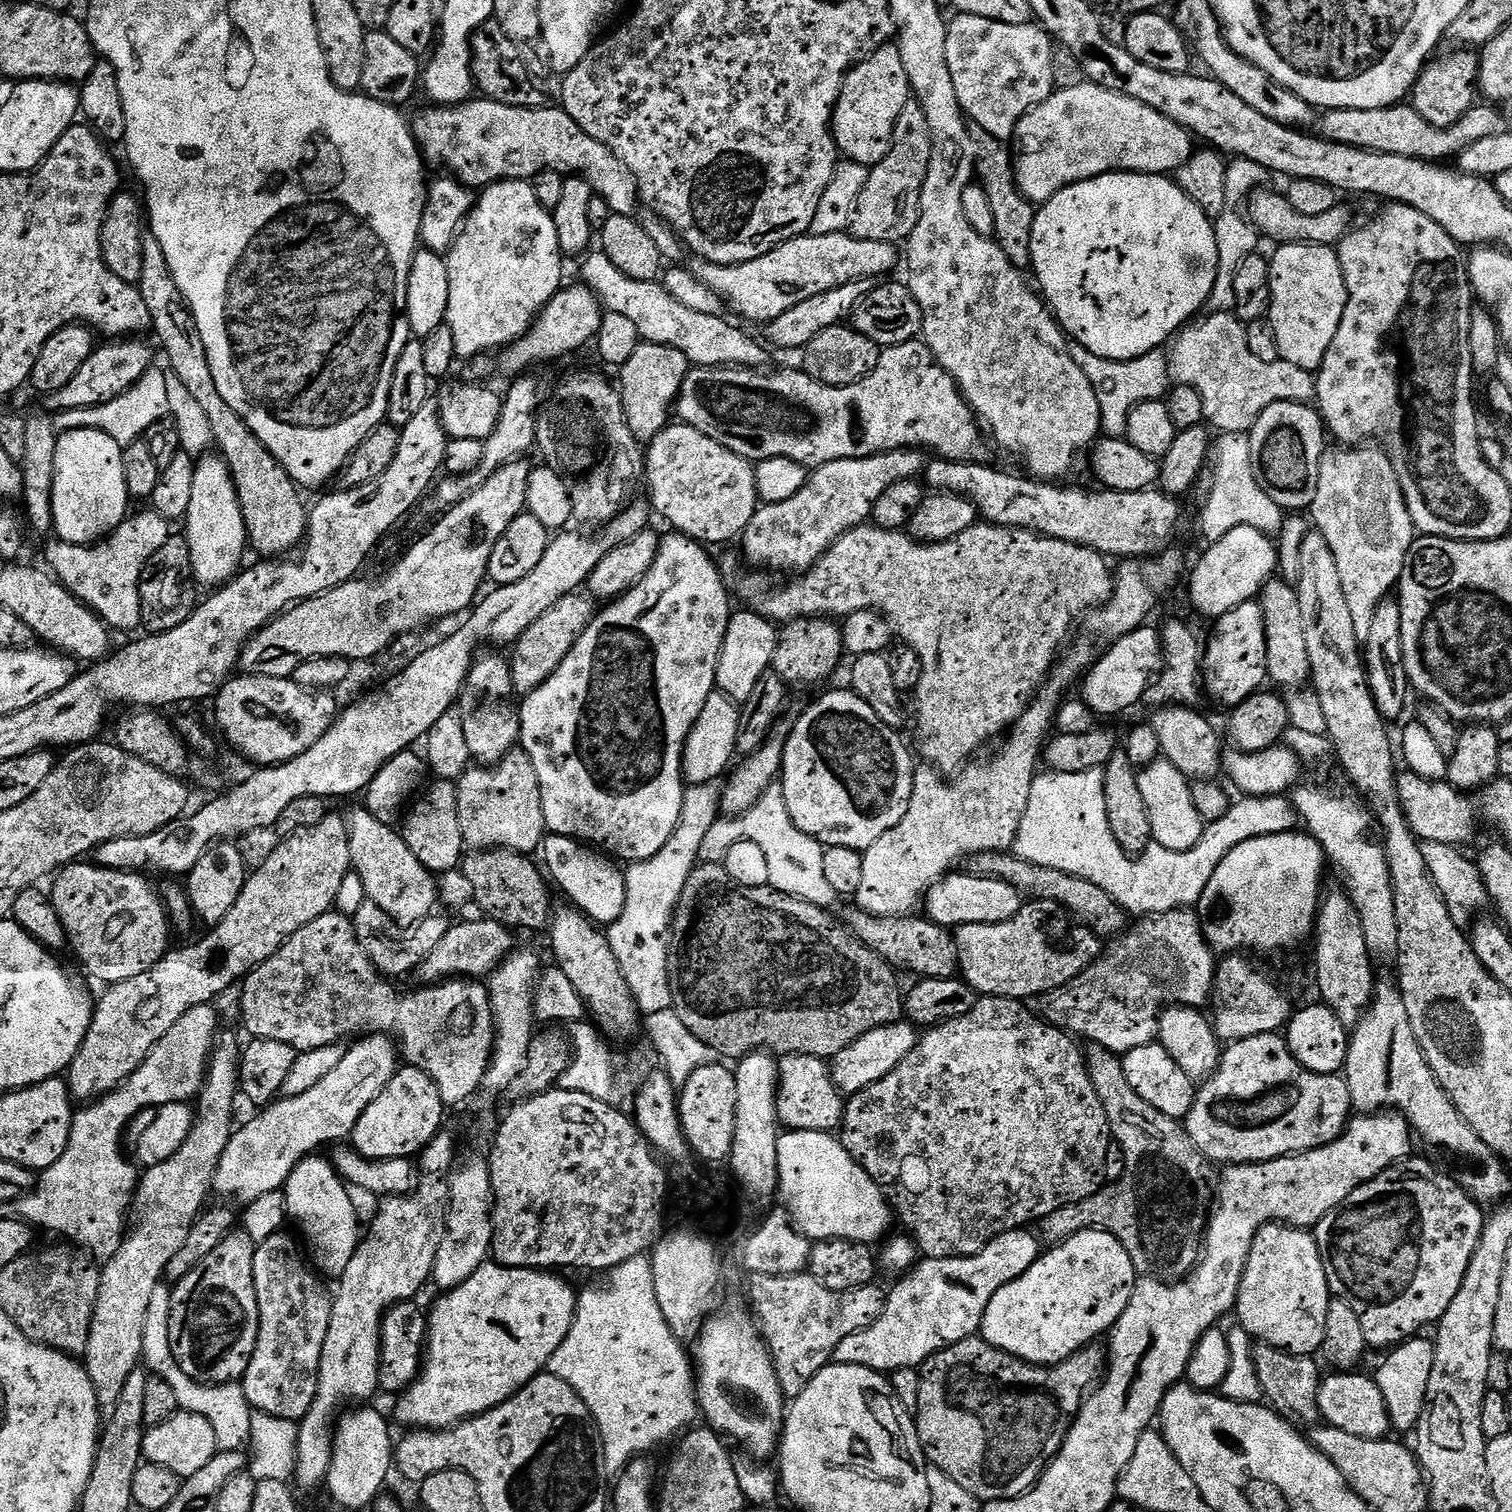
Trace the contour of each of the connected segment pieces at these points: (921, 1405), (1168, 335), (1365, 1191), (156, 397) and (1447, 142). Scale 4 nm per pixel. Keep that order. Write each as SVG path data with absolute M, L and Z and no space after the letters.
M979 1335L971 1336L962 1342L958 1342L954 1346L943 1348L940 1352L935 1352L918 1369L920 1374L918 1410L914 1414L916 1433L918 1434L920 1445L924 1451L924 1456L928 1459L929 1465L938 1470L942 1470L942 1474L954 1478L954 1482L958 1482L958 1486L962 1486L962 1490L966 1490L971 1496L976 1497L981 1502L987 1502L989 1500L1013 1500L1014 1497L1027 1492L1029 1488L1034 1487L1036 1481L1044 1473L1045 1468L1052 1463L1052 1459L1060 1453L1060 1447L1066 1438L1069 1426L1072 1425L1073 1420L1076 1419L1076 1415L1079 1414L1080 1407L1084 1404L1090 1389L1101 1379L1102 1373L1105 1371L1105 1349L1103 1347L1096 1347L1100 1346L1089 1346L1078 1350L1070 1358L1066 1358L1062 1362L1051 1366L1028 1364L1024 1360L1014 1358L1010 1354L1006 1354L1002 1350L990 1346L990 1342L986 1342Z
M1107 172L1092 180L1080 180L1079 183L1071 184L1069 188L1054 194L1054 198L1050 198L1045 204L1039 205L1034 218L1030 254L1032 255L1031 271L1036 272L1035 283L1038 288L1040 283L1039 291L1052 315L1056 317L1056 323L1075 343L1086 346L1090 354L1098 354L1098 358L1107 360L1133 360L1145 356L1148 352L1163 349L1165 347L1163 344L1167 345L1193 319L1191 316L1200 307L1203 309L1207 305L1214 290L1220 257L1213 221L1180 189L1175 179L1167 175L1147 176L1141 172Z
M1409 1158L1396 1165L1395 1168L1388 1168L1382 1174L1378 1174L1370 1182L1358 1186L1354 1191L1337 1206L1333 1212L1326 1214L1314 1229L1316 1245L1320 1251L1320 1257L1326 1270L1326 1282L1328 1291L1335 1299L1346 1302L1346 1306L1354 1309L1354 1314L1358 1314L1358 1319L1362 1321L1362 1330L1366 1333L1366 1342L1369 1349L1384 1348L1391 1350L1397 1344L1402 1344L1406 1340L1411 1340L1424 1327L1439 1324L1442 1314L1450 1310L1450 1302L1454 1302L1454 1294L1458 1294L1458 1289L1462 1286L1462 1280L1466 1278L1466 1268L1470 1266L1470 1258L1474 1258L1474 1250L1478 1246L1478 1238L1482 1238L1482 1230L1486 1219L1486 1212L1481 1205L1472 1199L1471 1195L1463 1187L1460 1188L1448 1176L1443 1176L1436 1168L1431 1168L1424 1160Z
M159 366L149 368L148 373L135 386L110 402L93 408L55 413L57 433L69 432L75 428L93 428L102 430L102 434L110 434L110 438L114 438L114 442L122 446L133 444L135 440L147 437L150 426L154 426L159 420L169 415L166 400L167 371L161 368Z
M1480 102L1468 111L1462 118L1449 128L1435 128L1422 118L1422 114L1415 112L1410 106L1393 106L1390 108L1379 108L1378 110L1350 110L1349 108L1333 108L1325 111L1318 120L1318 132L1325 140L1333 140L1346 146L1361 148L1367 152L1378 154L1398 154L1415 160L1426 160L1429 162L1448 162L1448 159L1458 158L1470 146L1476 142L1482 142L1484 138L1490 138L1501 132L1500 124L1501 109L1496 106L1489 106Z

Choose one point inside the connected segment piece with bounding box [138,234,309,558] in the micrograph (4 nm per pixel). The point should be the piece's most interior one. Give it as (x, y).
(277, 523)

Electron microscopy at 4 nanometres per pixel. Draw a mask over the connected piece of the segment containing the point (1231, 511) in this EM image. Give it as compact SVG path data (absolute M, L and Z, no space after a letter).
M1245 432L1223 433L1220 437L1220 444L1214 452L1214 467L1212 472L1212 485L1208 488L1208 497L1204 500L1204 509L1200 512L1200 528L1204 531L1205 541L1221 540L1230 534L1238 526L1252 526L1254 530L1264 532L1268 537L1275 537L1275 532L1283 533L1286 528L1286 513L1278 507L1270 498L1266 498L1266 490L1258 486L1254 478L1254 470L1250 462L1250 442Z

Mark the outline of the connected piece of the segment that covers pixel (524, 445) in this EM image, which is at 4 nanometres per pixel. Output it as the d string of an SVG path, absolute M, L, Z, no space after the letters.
M516 378L511 381L512 389L503 397L503 404L501 406L501 416L498 418L497 428L483 441L484 453L482 454L481 464L477 466L473 472L459 478L444 478L435 485L434 496L436 492L436 500L441 504L441 509L447 510L453 504L462 502L462 498L466 498L478 486L482 486L490 477L495 474L500 468L504 468L507 464L512 464L516 460L523 460L529 454L528 451L533 451L536 448L536 417L542 407L542 400L536 397L536 384L529 378Z

